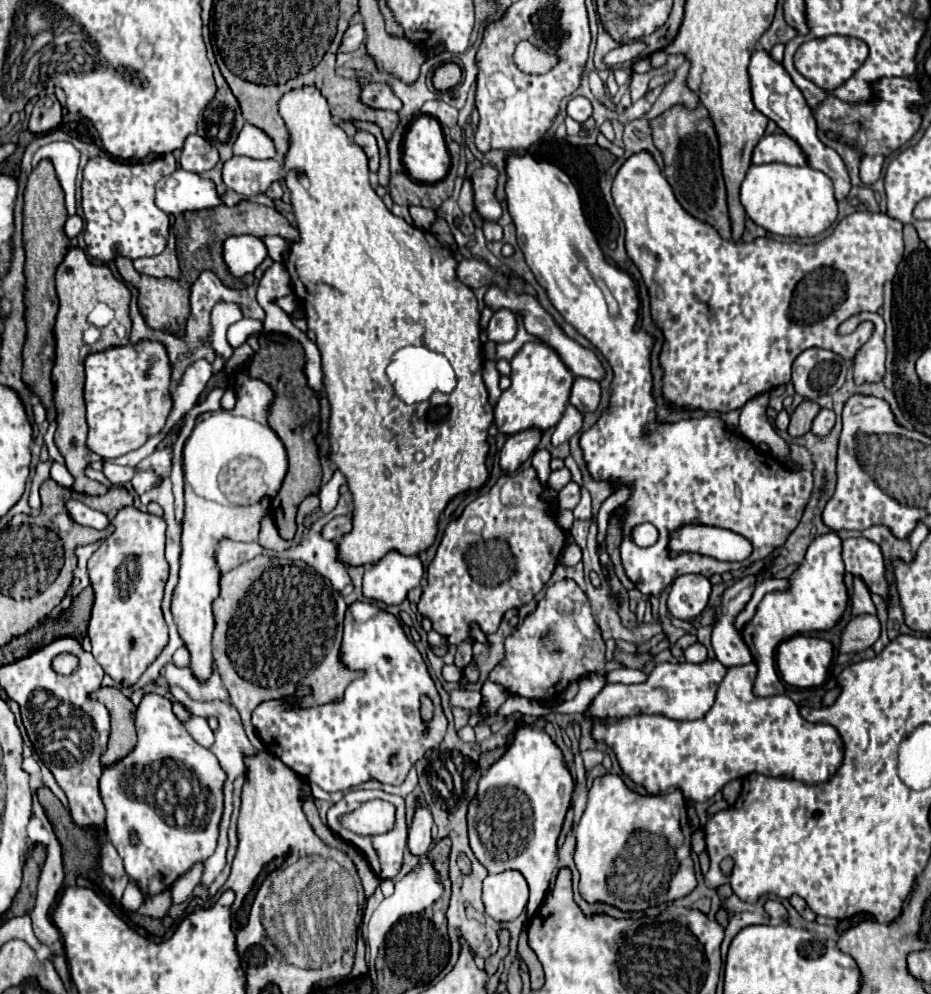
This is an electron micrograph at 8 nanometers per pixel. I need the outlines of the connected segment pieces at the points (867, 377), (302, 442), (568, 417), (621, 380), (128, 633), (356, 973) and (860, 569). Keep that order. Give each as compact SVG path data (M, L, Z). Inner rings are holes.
M858 313L844 321L840 325L840 333L852 333L862 321L874 323L872 337L860 347L860 351L854 355L854 381L858 385L862 383L876 383L884 377L884 359L886 359L886 347L884 347L884 321L878 313Z
M262 333L258 337L260 349L256 351L254 359L250 361L248 373L254 379L260 379L272 387L276 393L276 399L272 407L268 409L268 425L280 441L286 447L288 453L288 473L284 477L284 483L270 507L270 517L274 519L280 537L292 539L296 533L296 509L302 503L304 497L318 493L320 481L322 481L322 469L320 469L320 455L314 443L314 437L318 433L318 421L320 421L320 403L318 399L312 399L314 391L306 385L306 377L302 375L304 365L304 349L298 341L286 337L286 335L274 335L274 333ZM268 351L272 351L272 359L268 363Z
M568 405L566 411L564 411L564 417L560 419L560 423L556 425L556 429L552 433L552 445L558 447L560 443L568 441L580 429L582 429L582 413L576 411L576 407Z
M524 153L522 157L512 155L506 159L506 163L508 163L506 165L508 209L518 231L518 247L522 249L530 271L534 273L536 281L546 289L546 295L552 301L552 305L558 309L558 313L606 357L606 361L612 365L612 371L614 371L614 379L610 385L610 403L602 411L600 419L588 431L582 433L580 449L584 453L586 469L594 479L602 479L602 481L612 479L614 489L622 485L632 487L632 495L622 505L624 507L622 515L618 515L622 523L620 557L622 557L622 565L628 579L644 595L660 597L662 591L678 575L700 573L704 577L710 577L714 573L748 567L754 561L766 559L774 549L778 549L786 541L786 537L798 525L812 497L812 489L814 489L812 471L808 469L788 471L788 467L780 465L780 461L776 463L776 459L770 453L760 455L760 451L756 451L754 445L748 443L744 437L740 437L738 433L730 433L726 429L726 423L720 417L708 415L700 419L682 419L676 423L660 423L656 419L656 401L652 397L652 373L650 373L650 353L654 347L654 337L648 335L644 329L636 329L640 301L638 301L638 291L632 277L626 271L606 263L606 257L594 233L586 225L580 195L574 183L570 181L570 177L562 169L546 161L536 161L528 153ZM604 291L610 291L610 295L620 305L620 317L616 319L610 317ZM646 521L656 525L656 529L660 531L660 539L656 545L642 549L632 541L632 529ZM684 525L712 525L712 527L722 527L722 529L740 533L748 537L754 551L748 559L740 563L718 561L700 553L680 553L676 557L670 557L670 549L668 549L670 533Z
M126 507L112 519L112 525L116 531L102 541L88 561L88 579L94 589L88 637L92 655L104 673L118 685L132 687L168 645L168 627L160 609L170 571L164 559L166 523L162 517L136 509L130 515L130 507Z
M358 939L358 951L356 951L356 963L354 963L354 969L352 969L352 977L360 977L364 973L368 973L368 967L366 967L366 961L364 961L364 941Z
M864 537L846 539L842 545L844 545L842 557L844 557L846 571L860 577L872 593L878 593L884 599L888 599L886 565L884 565L880 545Z

